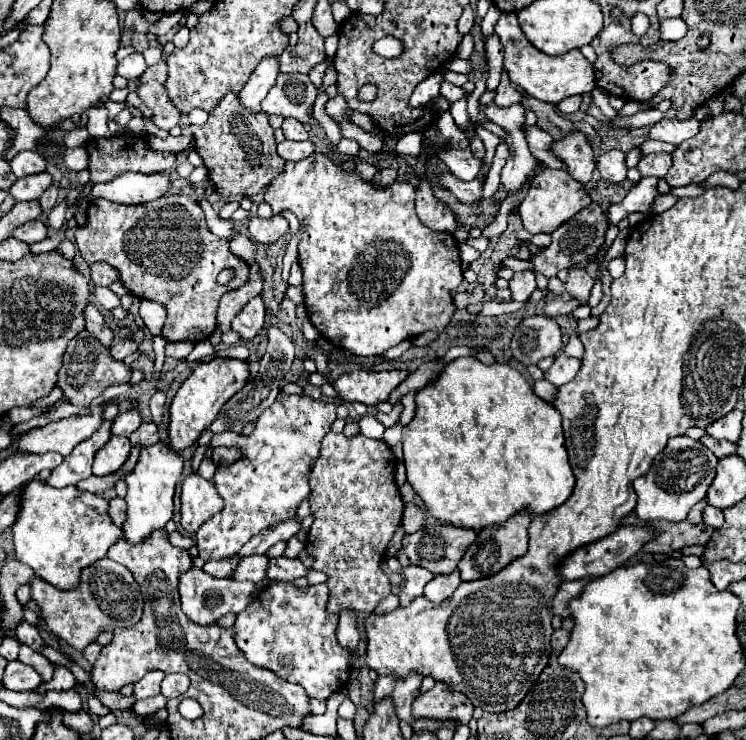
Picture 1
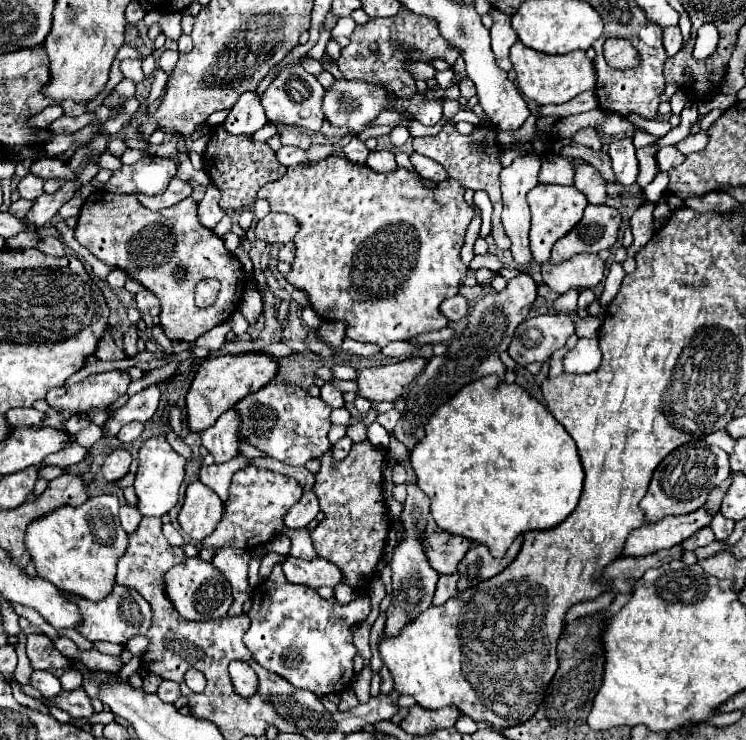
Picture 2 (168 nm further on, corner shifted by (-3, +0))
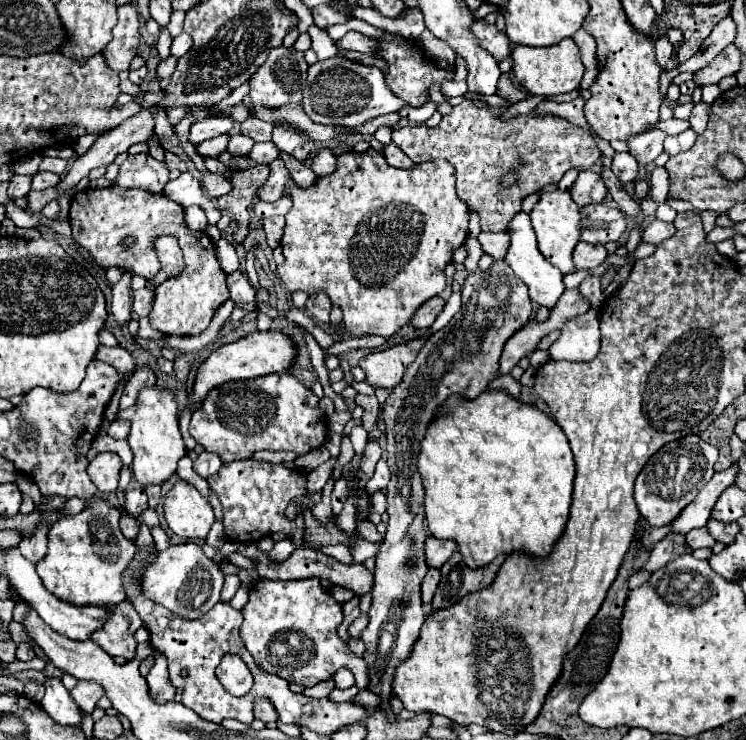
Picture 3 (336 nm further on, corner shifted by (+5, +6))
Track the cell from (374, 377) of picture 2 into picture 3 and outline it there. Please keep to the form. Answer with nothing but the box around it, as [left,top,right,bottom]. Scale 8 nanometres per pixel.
[359,337,427,389]

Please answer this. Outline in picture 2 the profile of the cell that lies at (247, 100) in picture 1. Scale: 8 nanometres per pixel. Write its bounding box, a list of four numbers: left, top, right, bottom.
[225,91,267,135]

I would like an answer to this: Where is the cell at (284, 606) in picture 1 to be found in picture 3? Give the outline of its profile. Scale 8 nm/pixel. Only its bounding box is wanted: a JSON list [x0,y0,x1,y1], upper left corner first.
[241,579,367,687]

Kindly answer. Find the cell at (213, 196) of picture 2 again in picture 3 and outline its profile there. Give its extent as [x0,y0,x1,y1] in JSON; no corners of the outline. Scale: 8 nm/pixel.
[185,207,207,231]

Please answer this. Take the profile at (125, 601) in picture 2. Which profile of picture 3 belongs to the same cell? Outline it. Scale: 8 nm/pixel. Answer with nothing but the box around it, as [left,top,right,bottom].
[91,601,143,659]

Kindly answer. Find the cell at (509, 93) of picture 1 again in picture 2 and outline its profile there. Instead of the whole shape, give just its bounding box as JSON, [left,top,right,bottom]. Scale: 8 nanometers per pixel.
[489,9,517,71]

